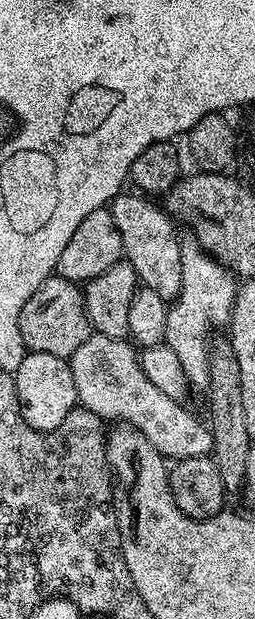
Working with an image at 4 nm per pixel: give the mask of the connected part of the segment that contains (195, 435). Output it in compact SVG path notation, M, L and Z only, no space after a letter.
M92 332L83 344L73 353L68 360L72 378L76 385L76 392L79 405L88 411L93 412L98 418L105 421L127 422L137 428L146 440L162 456L168 460L177 462L190 457L208 456L213 453L214 441L212 440L209 427L194 418L177 399L168 397L166 393L160 392L146 376L138 361L138 354L135 347L127 340L104 336Z

